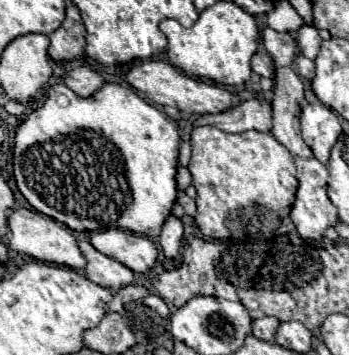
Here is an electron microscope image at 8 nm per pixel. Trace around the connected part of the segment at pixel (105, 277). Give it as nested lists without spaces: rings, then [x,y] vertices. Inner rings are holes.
[[[81,240],[79,246],[87,258],[85,276],[95,284],[109,290],[117,290],[137,280],[137,274],[131,274],[131,270],[127,270],[127,266],[123,266],[121,262],[115,262],[113,258],[107,258],[105,254],[97,252],[87,240]]]

